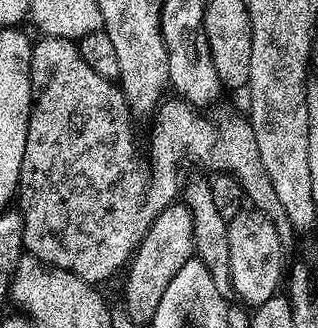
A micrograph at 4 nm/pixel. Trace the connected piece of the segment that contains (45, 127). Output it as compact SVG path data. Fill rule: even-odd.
M41 36L32 46L32 110L26 131L26 155L22 155L18 212L24 219L24 248L31 256L54 268L64 268L91 283L101 283L123 270L139 247L141 239L157 215L173 204L182 193L180 168L192 160L204 171L232 173L244 188L247 204L274 225L281 251L290 255L296 249L298 231L290 223L278 194L270 184L270 175L262 167L258 155L258 139L254 139L252 122L247 116L224 109L220 121L207 117L207 112L183 99L165 100L154 114L152 125L152 174L147 177L136 162L136 133L132 130L134 114L128 107L124 90L116 81L107 81L82 59L75 40Z

